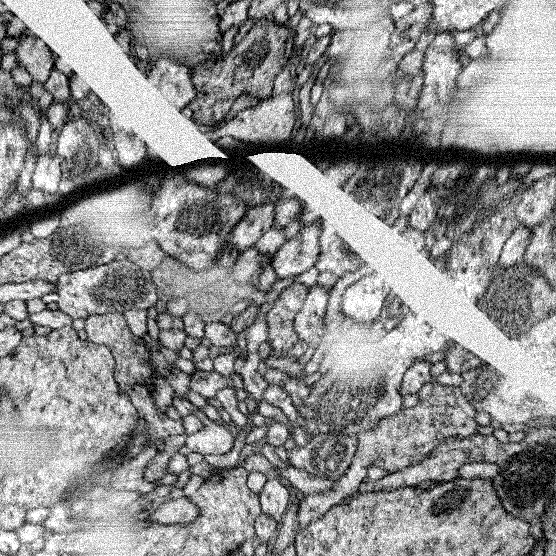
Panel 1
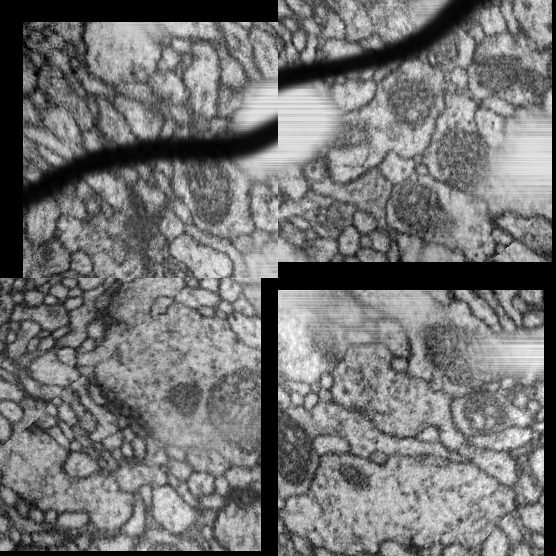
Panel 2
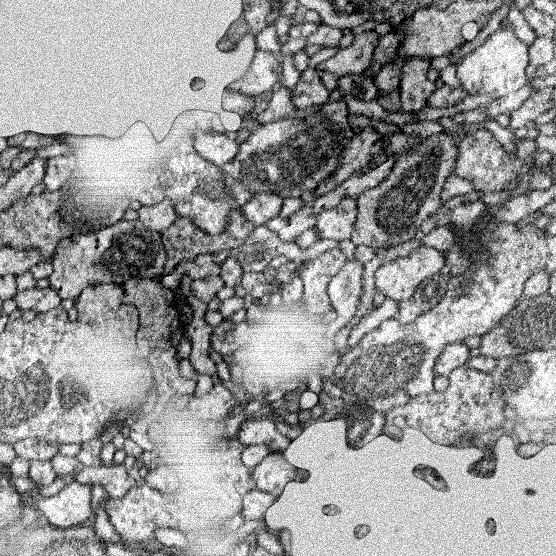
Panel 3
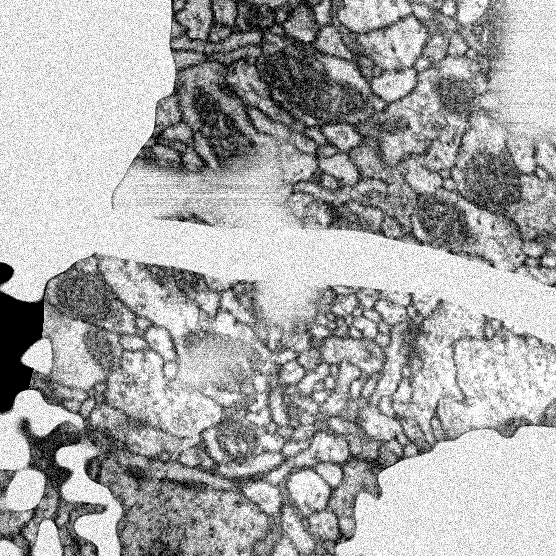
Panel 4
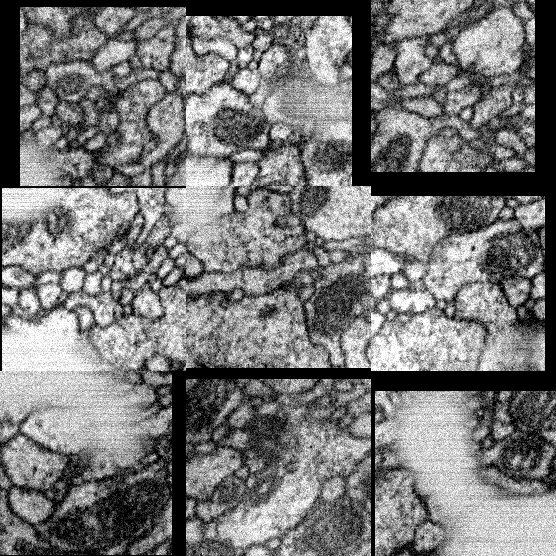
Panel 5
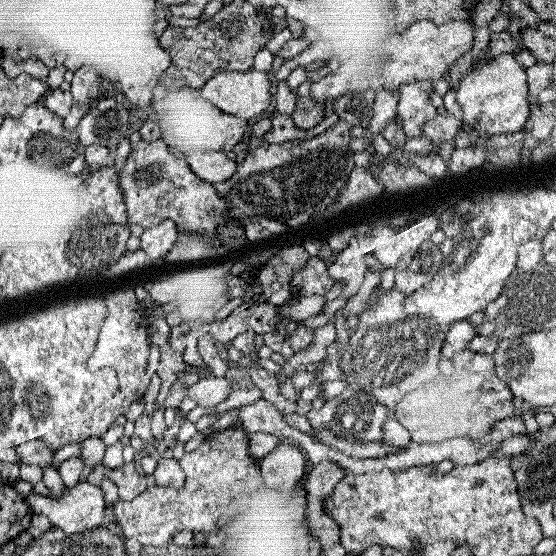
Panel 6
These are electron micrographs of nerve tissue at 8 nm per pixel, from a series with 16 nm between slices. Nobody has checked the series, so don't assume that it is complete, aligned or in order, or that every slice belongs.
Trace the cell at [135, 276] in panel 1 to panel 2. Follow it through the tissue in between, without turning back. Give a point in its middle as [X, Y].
[434, 211]

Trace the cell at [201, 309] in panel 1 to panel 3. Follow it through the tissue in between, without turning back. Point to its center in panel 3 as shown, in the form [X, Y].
[254, 250]

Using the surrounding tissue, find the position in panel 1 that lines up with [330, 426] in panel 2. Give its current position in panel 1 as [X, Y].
[480, 454]

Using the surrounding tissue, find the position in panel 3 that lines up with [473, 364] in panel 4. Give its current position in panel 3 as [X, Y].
[119, 326]

